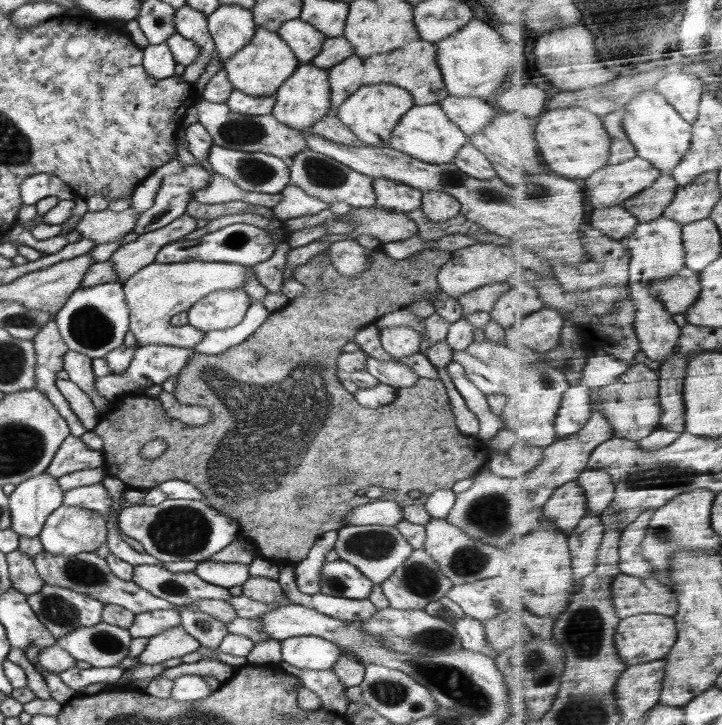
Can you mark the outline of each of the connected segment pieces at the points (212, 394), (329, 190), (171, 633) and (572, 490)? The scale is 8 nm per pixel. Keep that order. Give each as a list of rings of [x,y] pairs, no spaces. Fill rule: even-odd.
[[[374,250],[370,252],[368,256],[368,269],[364,271],[364,273],[360,273],[360,275],[356,275],[356,277],[346,277],[343,275],[340,275],[338,271],[336,271],[336,268],[332,267],[332,262],[330,262],[330,257],[328,255],[320,255],[318,258],[312,260],[311,263],[304,264],[303,267],[300,267],[294,272],[294,278],[297,280],[299,283],[304,285],[304,292],[297,298],[294,298],[293,300],[288,300],[287,304],[282,307],[279,310],[276,310],[268,315],[266,318],[266,321],[262,325],[260,325],[253,333],[250,338],[247,338],[244,342],[241,342],[240,344],[231,346],[228,348],[228,350],[225,350],[224,352],[218,354],[218,355],[206,355],[206,354],[199,354],[195,353],[190,357],[190,360],[188,360],[188,364],[182,368],[182,371],[180,372],[180,375],[177,376],[177,385],[175,386],[173,395],[176,397],[176,400],[179,400],[180,404],[186,404],[186,405],[202,405],[208,408],[208,410],[211,412],[211,417],[210,420],[206,423],[203,424],[202,426],[188,426],[187,424],[184,424],[183,422],[180,422],[179,420],[176,420],[175,418],[170,418],[166,414],[166,410],[164,410],[162,402],[159,400],[159,398],[153,398],[147,396],[146,393],[143,394],[132,394],[131,396],[124,396],[121,399],[117,400],[113,409],[110,409],[108,413],[105,413],[103,416],[100,417],[99,423],[93,428],[93,431],[97,434],[100,435],[100,438],[103,440],[103,446],[101,451],[103,452],[104,455],[104,468],[106,469],[106,472],[108,475],[116,477],[118,480],[122,480],[124,484],[126,484],[130,488],[136,488],[139,490],[147,490],[151,489],[154,487],[157,487],[159,484],[162,484],[163,482],[166,482],[168,480],[177,480],[177,481],[184,481],[187,483],[192,484],[192,486],[195,486],[204,496],[206,496],[206,503],[208,503],[208,506],[216,509],[216,511],[221,512],[222,514],[225,514],[226,516],[229,516],[230,518],[235,519],[239,523],[240,527],[240,532],[239,534],[242,535],[244,538],[248,538],[249,540],[252,540],[252,543],[255,545],[255,550],[258,552],[258,556],[262,556],[265,559],[272,560],[273,562],[276,562],[279,566],[284,565],[285,563],[290,565],[290,564],[297,564],[300,561],[304,560],[307,557],[307,554],[309,553],[309,550],[312,548],[312,545],[315,543],[315,540],[320,538],[325,532],[328,531],[333,531],[336,532],[339,528],[342,528],[346,522],[347,522],[347,515],[349,514],[352,509],[358,506],[363,506],[368,503],[370,503],[372,500],[368,499],[366,495],[363,493],[358,496],[356,492],[342,492],[342,483],[347,482],[348,478],[352,476],[352,474],[358,474],[358,470],[360,472],[364,472],[364,489],[368,488],[368,486],[381,486],[383,490],[383,495],[379,500],[390,500],[392,502],[396,502],[398,506],[404,508],[408,505],[424,505],[426,501],[428,501],[428,496],[432,494],[435,490],[440,490],[441,488],[446,488],[446,489],[451,489],[453,487],[453,484],[455,482],[458,482],[458,480],[462,480],[465,478],[473,478],[476,473],[478,472],[479,469],[481,469],[483,466],[485,466],[486,462],[489,460],[491,450],[488,446],[484,444],[484,442],[481,439],[476,438],[474,435],[469,435],[468,433],[465,433],[461,431],[455,423],[455,416],[453,413],[453,410],[451,409],[450,402],[449,402],[449,395],[447,394],[447,390],[445,389],[445,386],[443,385],[443,382],[440,379],[429,379],[429,378],[424,378],[420,377],[411,387],[402,387],[397,389],[397,398],[396,398],[396,403],[395,405],[398,407],[398,416],[383,416],[383,410],[380,412],[382,414],[382,422],[380,422],[380,416],[376,414],[376,410],[368,410],[368,408],[364,408],[355,398],[352,392],[349,390],[346,390],[344,386],[342,386],[341,379],[338,378],[338,365],[336,365],[336,360],[338,360],[338,356],[342,354],[342,351],[340,348],[344,346],[347,342],[350,342],[353,340],[354,336],[356,336],[356,332],[360,330],[361,328],[364,328],[366,325],[372,324],[378,317],[381,317],[383,314],[402,309],[402,308],[407,308],[408,306],[412,305],[415,302],[418,301],[428,301],[431,302],[432,298],[440,292],[440,286],[438,285],[438,280],[437,276],[440,274],[440,268],[444,266],[444,264],[448,263],[448,260],[451,260],[451,254],[448,252],[444,252],[444,250],[422,250],[419,251],[418,253],[415,253],[413,256],[410,256],[409,258],[406,258],[404,260],[394,260],[390,256],[386,255],[383,251],[380,250]],[[306,318],[312,318],[316,324],[306,324]],[[157,438],[161,438],[166,442],[167,447],[166,450],[160,455],[157,456],[155,459],[148,459],[148,462],[146,462],[146,466],[148,468],[132,468],[132,456],[138,456],[138,454],[141,454],[141,448],[147,443],[150,442],[151,440],[156,440]],[[246,480],[252,480],[254,484],[248,484],[248,486],[252,486],[250,488],[250,498],[248,496],[244,496],[246,492],[244,492],[244,488],[246,488]],[[411,490],[420,490],[422,493],[419,498],[410,498],[408,495],[408,492]],[[296,496],[304,496],[302,500],[298,500]]]
[[[308,148],[301,150],[289,162],[289,184],[299,186],[308,196],[329,204],[344,202],[353,208],[376,206],[376,193],[373,178],[352,170],[329,156],[314,152]]]
[[[181,626],[167,628],[164,632],[151,636],[144,650],[137,656],[139,664],[163,664],[170,658],[181,658],[200,648],[197,638],[188,634]]]
[[[573,480],[555,491],[545,506],[545,519],[570,536],[587,519],[589,511],[586,489]]]

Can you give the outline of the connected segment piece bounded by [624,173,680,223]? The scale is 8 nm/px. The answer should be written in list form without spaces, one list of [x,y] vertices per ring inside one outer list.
[[[664,173],[654,186],[633,196],[624,206],[635,213],[640,223],[651,222],[665,214],[679,189],[678,181],[670,173]]]

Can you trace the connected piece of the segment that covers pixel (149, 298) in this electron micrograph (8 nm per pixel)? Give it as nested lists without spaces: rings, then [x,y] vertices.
[[[191,261],[174,264],[151,263],[122,283],[129,309],[129,330],[141,345],[150,342],[192,349],[200,344],[203,333],[190,326],[172,326],[171,318],[187,312],[192,305],[215,291],[244,289],[247,267],[226,262]]]

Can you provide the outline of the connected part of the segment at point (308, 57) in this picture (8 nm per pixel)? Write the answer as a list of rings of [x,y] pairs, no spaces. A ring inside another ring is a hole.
[[[299,18],[283,22],[276,33],[300,63],[310,63],[315,56],[318,56],[326,37],[311,24]]]

